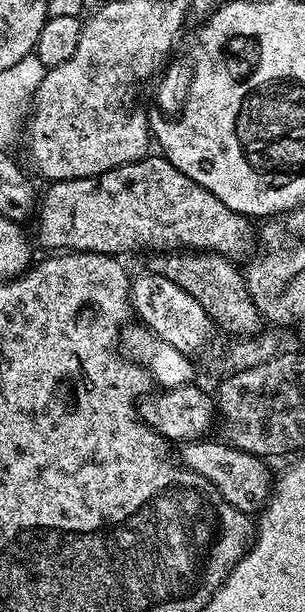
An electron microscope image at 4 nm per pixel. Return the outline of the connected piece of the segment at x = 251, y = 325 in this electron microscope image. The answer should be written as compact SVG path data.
M181 249L160 251L151 257L147 270L168 278L190 293L218 329L236 333L238 337L249 337L259 332L261 315L251 301L243 272L238 267L236 269L237 264L231 258L208 250Z

